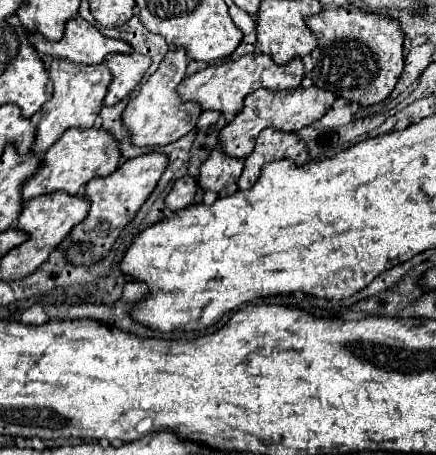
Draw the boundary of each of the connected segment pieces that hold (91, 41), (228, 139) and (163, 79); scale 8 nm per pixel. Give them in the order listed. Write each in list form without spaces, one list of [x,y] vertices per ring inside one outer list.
[[[73,17],[65,23],[65,35],[59,41],[49,41],[39,33],[31,35],[31,45],[51,57],[69,59],[83,65],[97,65],[109,53],[131,53],[133,47],[119,39],[109,39],[101,35],[91,23],[83,17]]]
[[[297,87],[291,91],[271,91],[271,89],[257,89],[251,95],[247,95],[245,99],[245,107],[241,113],[237,113],[237,117],[219,133],[219,143],[221,149],[231,155],[231,157],[241,157],[245,159],[253,147],[255,147],[255,139],[257,135],[267,129],[279,129],[279,131],[297,131],[301,127],[311,125],[313,121],[319,121],[335,103],[335,95],[327,89],[319,89],[319,87]]]
[[[169,47],[159,69],[141,85],[137,97],[127,103],[123,123],[129,127],[135,145],[167,145],[195,129],[195,123],[201,115],[201,107],[199,103],[183,103],[177,93],[177,87],[185,77],[185,67],[185,51],[181,47]]]

